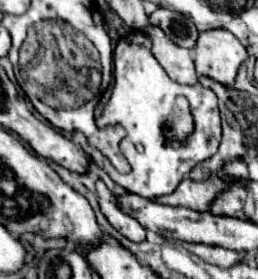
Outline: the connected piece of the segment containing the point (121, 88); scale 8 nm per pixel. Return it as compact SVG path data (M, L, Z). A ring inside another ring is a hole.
M135 31L119 41L113 57L113 69L115 69L115 85L111 91L111 99L103 109L103 115L97 119L99 127L105 125L123 125L127 131L127 137L121 141L121 153L131 165L131 171L121 175L117 169L109 163L105 155L95 151L86 137L76 132L72 141L79 145L117 185L123 189L137 193L145 199L155 199L161 195L169 195L175 191L175 187L181 183L189 171L209 159L217 153L217 147L221 143L221 117L217 109L217 99L211 89L205 89L203 85L179 85L167 77L167 73L159 67L155 57L151 55L151 41L141 31ZM177 95L185 95L191 107L191 113L195 117L195 131L189 135L187 147L173 149L163 139L163 125L173 113L173 103ZM137 145L143 145L143 151L137 151Z

